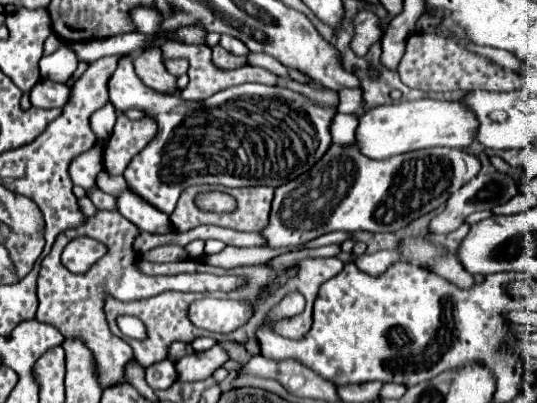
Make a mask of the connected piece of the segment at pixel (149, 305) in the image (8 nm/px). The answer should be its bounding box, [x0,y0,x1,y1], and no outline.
[104,291,206,367]

